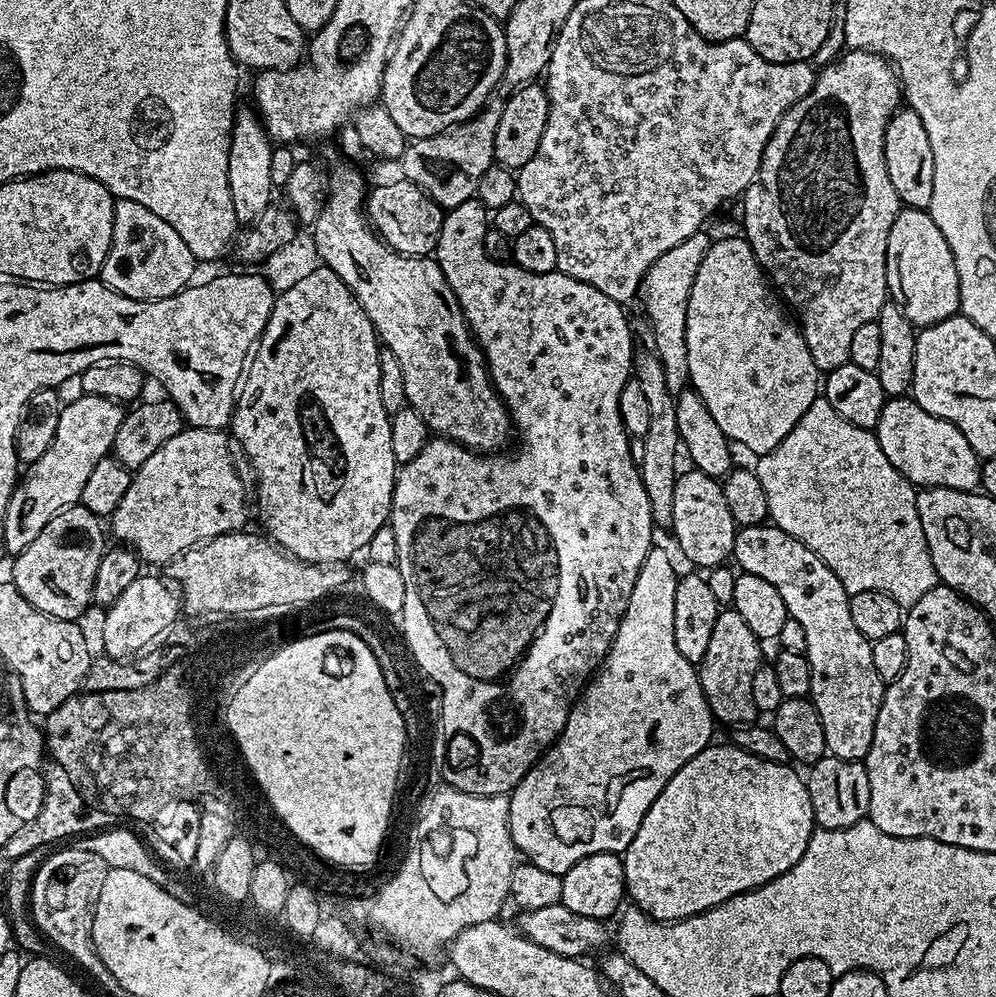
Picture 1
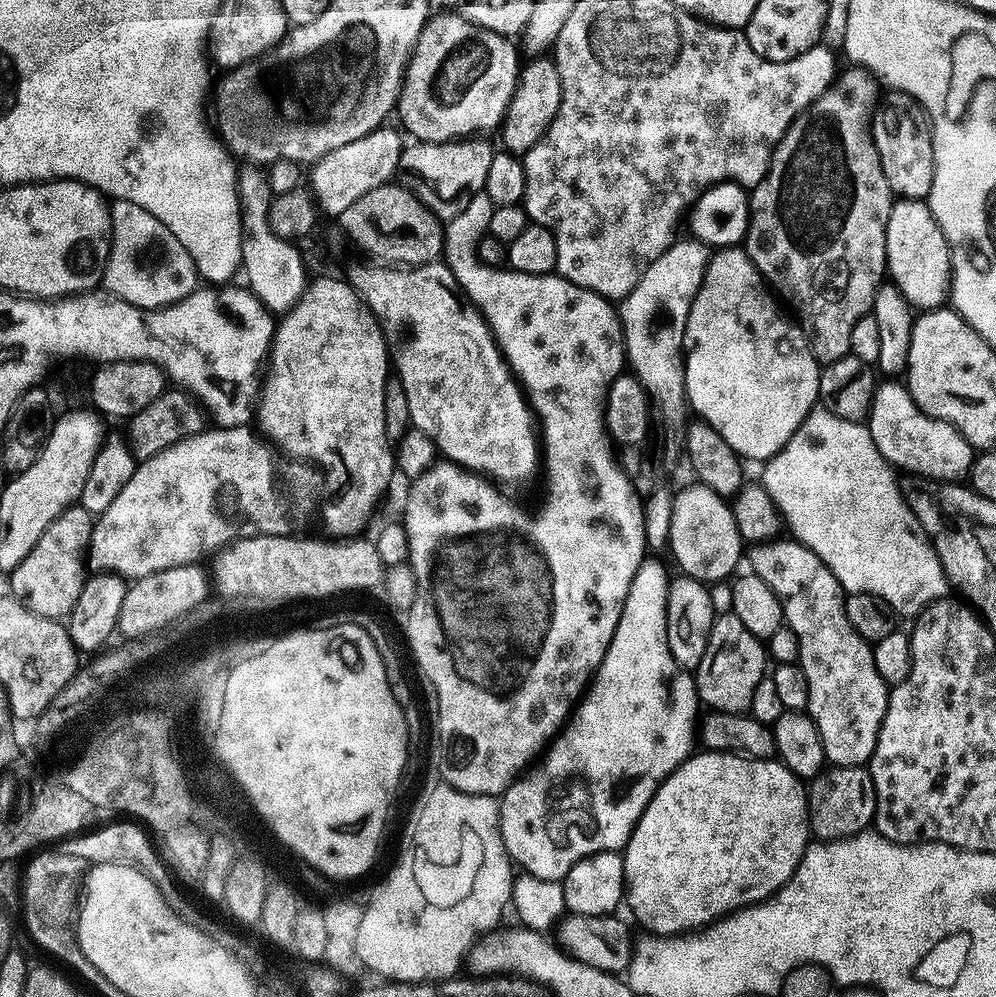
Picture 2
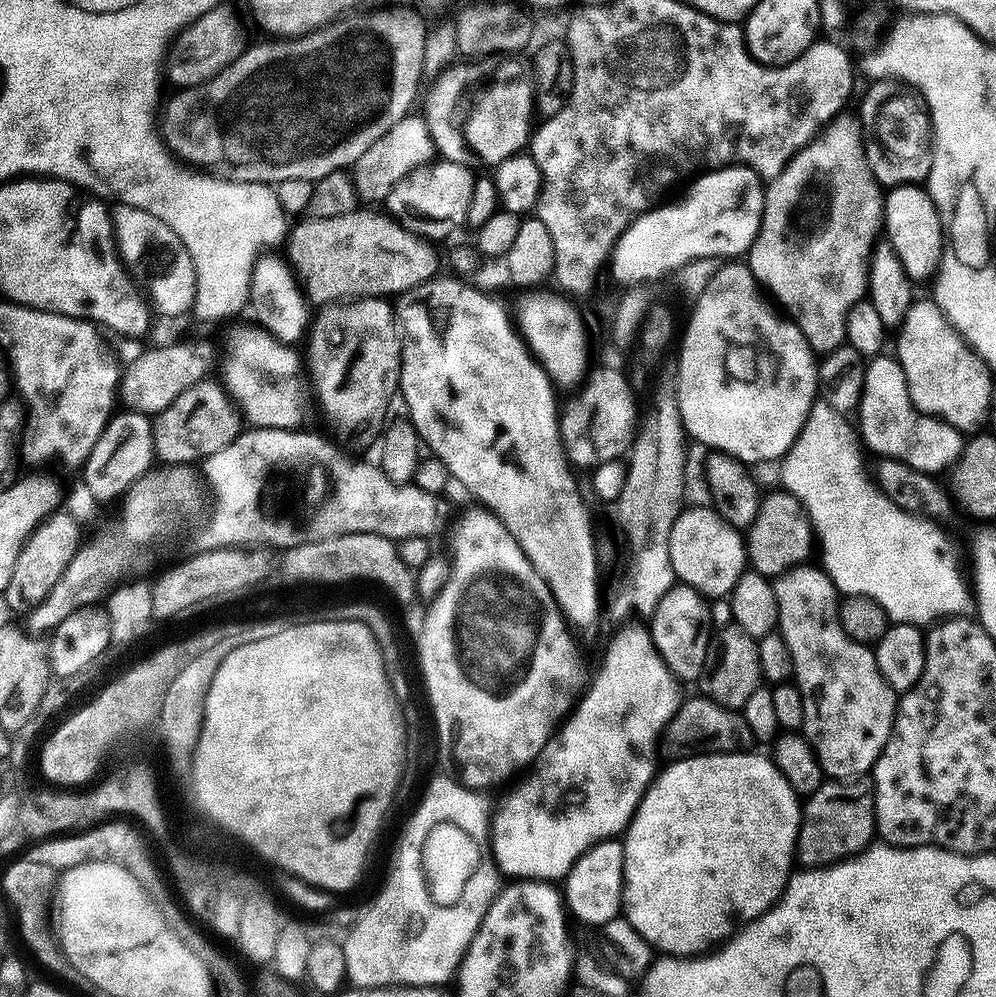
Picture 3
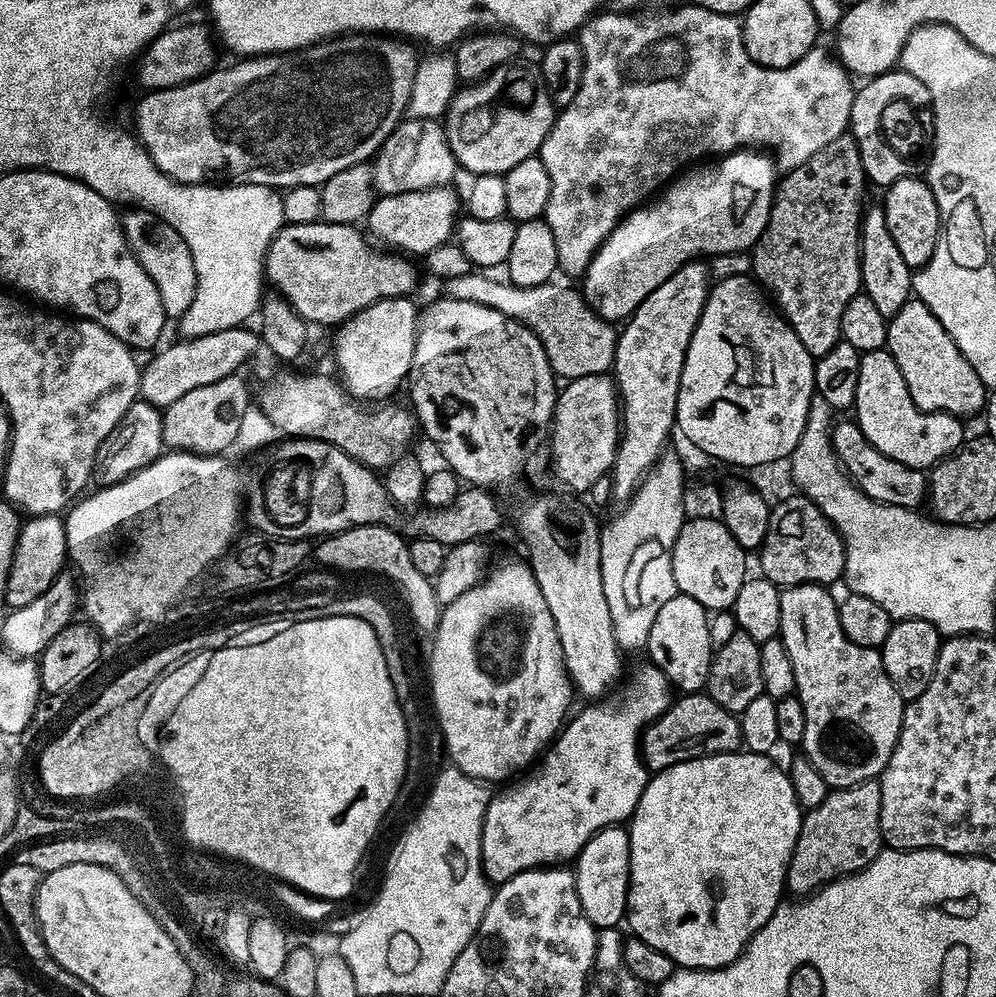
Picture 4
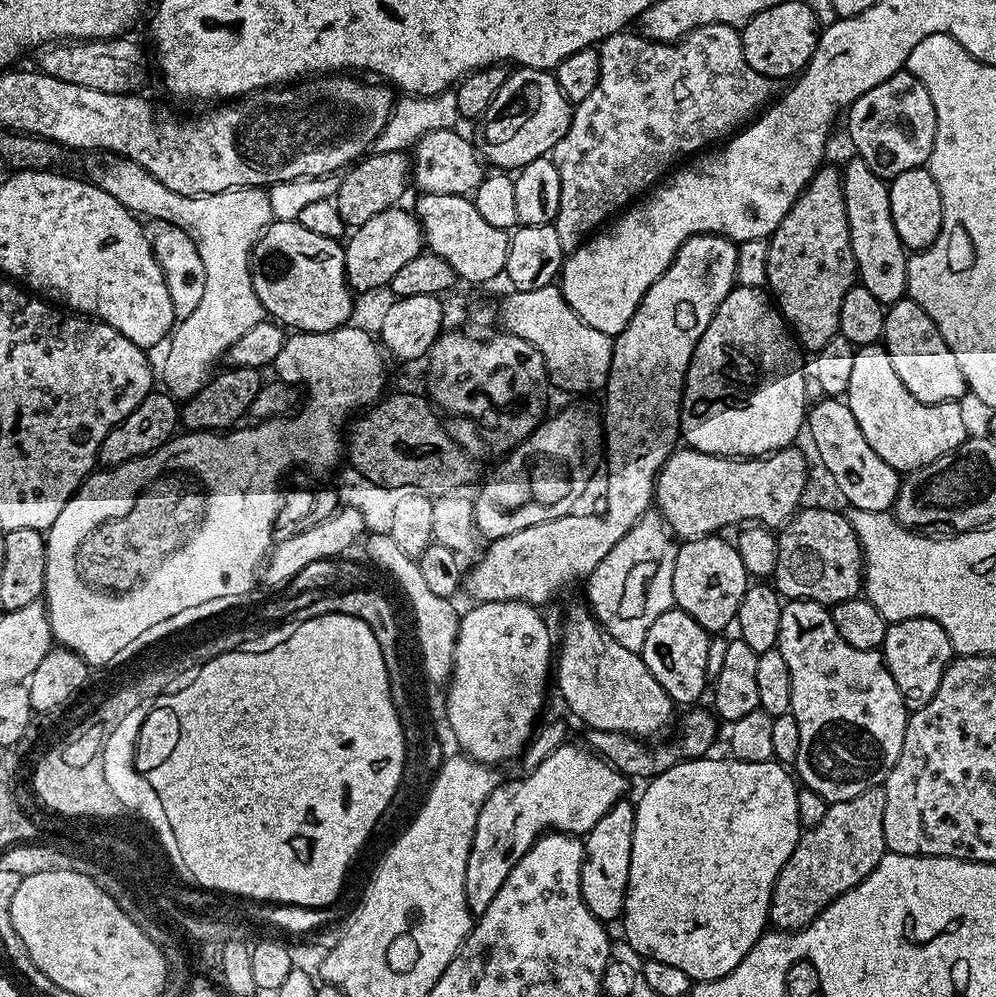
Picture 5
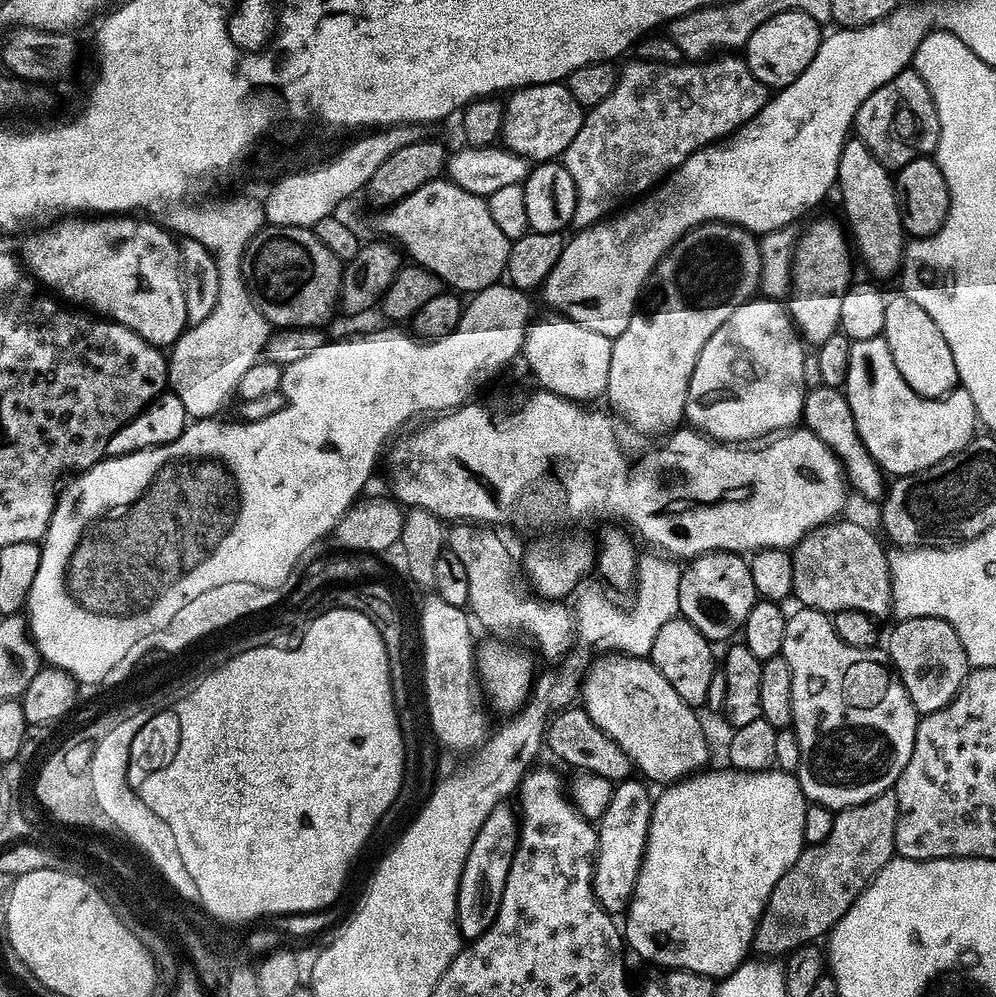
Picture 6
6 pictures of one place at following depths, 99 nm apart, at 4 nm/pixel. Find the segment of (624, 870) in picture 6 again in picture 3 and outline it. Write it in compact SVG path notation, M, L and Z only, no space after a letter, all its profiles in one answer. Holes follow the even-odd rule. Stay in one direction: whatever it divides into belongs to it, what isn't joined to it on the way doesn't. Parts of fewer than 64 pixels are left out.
M619 839L602 840L583 852L574 862L563 881L562 896L566 908L584 924L602 926L617 919L622 912L624 899L624 846Z

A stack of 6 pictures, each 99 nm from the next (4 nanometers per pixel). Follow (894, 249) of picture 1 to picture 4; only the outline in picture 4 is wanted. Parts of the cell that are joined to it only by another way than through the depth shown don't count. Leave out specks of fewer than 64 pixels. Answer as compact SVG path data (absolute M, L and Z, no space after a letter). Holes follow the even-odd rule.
M907 176L898 182L887 185L882 201L886 226L890 230L890 238L894 238L894 246L898 246L898 254L902 254L906 266L918 269L932 260L936 245L942 239L942 225L938 202L932 193L927 179L920 176Z

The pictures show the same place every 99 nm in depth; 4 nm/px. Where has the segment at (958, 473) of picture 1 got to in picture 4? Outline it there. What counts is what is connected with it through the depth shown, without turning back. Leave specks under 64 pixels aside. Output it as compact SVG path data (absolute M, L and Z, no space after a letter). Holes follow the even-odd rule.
M886 350L865 352L861 355L854 419L860 425L865 438L882 454L894 458L894 462L902 462L906 466L921 470L928 470L939 464L966 440L964 428L960 425L963 424L961 417L951 416L949 412L924 412L913 402L910 398L910 390L902 378L902 370L898 370L894 358Z

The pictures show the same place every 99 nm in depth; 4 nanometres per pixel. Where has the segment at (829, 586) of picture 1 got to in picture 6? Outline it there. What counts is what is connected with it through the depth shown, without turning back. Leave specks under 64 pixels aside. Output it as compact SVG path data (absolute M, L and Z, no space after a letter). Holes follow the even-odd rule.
M803 606L797 609L793 616L791 613L786 619L786 634L780 651L780 655L786 658L786 666L790 666L790 727L796 733L800 747L800 765L794 775L813 805L829 810L849 808L881 796L895 785L914 750L918 713L902 682L890 675L885 653L879 647L846 646L846 642L838 638L829 613Z

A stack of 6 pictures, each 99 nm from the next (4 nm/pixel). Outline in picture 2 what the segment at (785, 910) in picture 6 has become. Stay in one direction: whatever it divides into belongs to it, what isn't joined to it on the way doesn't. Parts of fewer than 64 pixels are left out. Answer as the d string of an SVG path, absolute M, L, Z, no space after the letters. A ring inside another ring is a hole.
M828 766L819 776L812 777L808 794L808 827L817 841L845 840L865 831L876 819L874 782L867 767Z

